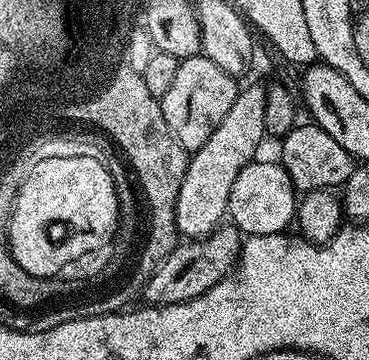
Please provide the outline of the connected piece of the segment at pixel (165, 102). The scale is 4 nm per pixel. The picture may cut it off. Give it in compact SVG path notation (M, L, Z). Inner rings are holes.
M202 53L180 62L177 77L173 77L173 85L169 85L161 102L171 135L187 152L194 153L198 147L205 145L213 129L221 125L225 113L229 113L233 101L239 96L241 87L235 83L238 83L236 76L225 73L221 65L213 65L213 61L209 61Z

